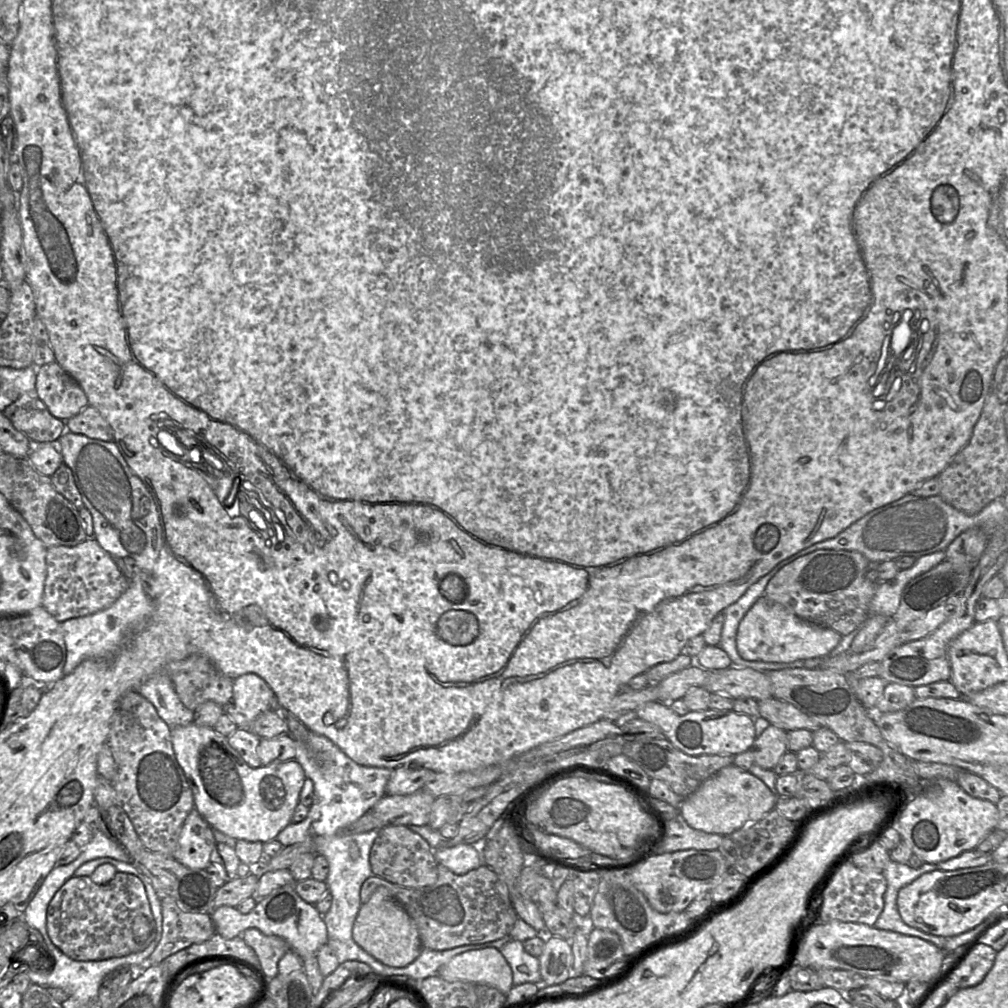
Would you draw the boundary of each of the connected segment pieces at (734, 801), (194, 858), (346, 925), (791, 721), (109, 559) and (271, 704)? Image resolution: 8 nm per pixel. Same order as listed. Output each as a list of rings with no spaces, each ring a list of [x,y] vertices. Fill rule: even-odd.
[[[731,764],[717,771],[692,794],[683,798],[679,813],[691,828],[724,836],[762,819],[775,808],[778,797],[759,778]]]
[[[194,808],[183,823],[172,857],[190,869],[206,869],[215,845],[212,827]]]
[[[309,731],[304,741],[295,740],[295,760],[304,769],[305,775],[314,783],[314,797],[307,817],[299,823],[290,823],[276,837],[284,847],[304,841],[312,836],[316,854],[323,855],[329,863],[329,873],[325,880],[332,895],[329,911],[323,916],[327,928],[327,944],[333,949],[339,964],[354,960],[369,965],[377,975],[404,975],[416,981],[438,975],[439,968],[454,956],[485,948],[500,949],[511,937],[506,935],[492,942],[462,945],[452,949],[436,951],[423,949],[420,955],[405,967],[389,967],[365,952],[353,939],[352,928],[362,905],[360,889],[363,882],[373,875],[370,866],[370,850],[381,829],[349,835],[343,833],[349,825],[357,821],[386,795],[386,786],[392,770],[389,768],[362,766],[349,758],[327,737]],[[356,844],[359,856],[354,859],[350,847]]]
[[[774,697],[758,701],[759,716],[784,731],[807,729],[814,732],[822,727],[792,704]]]
[[[88,537],[76,546],[48,547],[46,569],[41,606],[59,623],[107,609],[129,584],[129,579],[118,568],[114,558],[93,537]]]
[[[246,673],[233,679],[233,693],[224,707],[238,728],[249,728],[256,717],[267,710],[276,711],[278,699],[260,676]]]

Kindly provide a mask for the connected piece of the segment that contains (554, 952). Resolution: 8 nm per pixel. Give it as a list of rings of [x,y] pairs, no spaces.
[[[545,927],[545,935],[541,937],[545,941],[545,945],[541,955],[538,957],[539,970],[542,981],[535,983],[538,990],[547,985],[557,985],[571,976],[571,966],[573,964],[573,954],[570,946],[571,940],[564,940],[558,936],[548,934]]]

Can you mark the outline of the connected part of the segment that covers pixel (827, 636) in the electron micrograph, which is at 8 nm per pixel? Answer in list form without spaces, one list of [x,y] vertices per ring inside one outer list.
[[[762,596],[741,620],[737,635],[737,651],[747,661],[789,663],[828,655],[842,636],[831,628],[800,619],[782,605]]]

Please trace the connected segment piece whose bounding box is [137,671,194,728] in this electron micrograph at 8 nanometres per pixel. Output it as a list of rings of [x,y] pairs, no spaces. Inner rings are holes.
[[[166,671],[149,677],[137,691],[153,704],[160,718],[170,728],[193,722],[193,711],[183,705]]]

